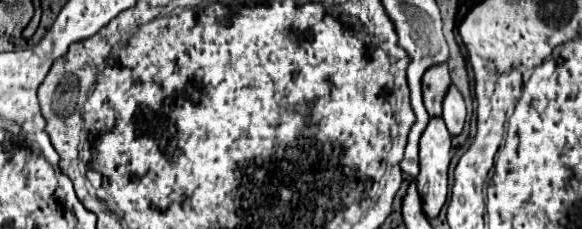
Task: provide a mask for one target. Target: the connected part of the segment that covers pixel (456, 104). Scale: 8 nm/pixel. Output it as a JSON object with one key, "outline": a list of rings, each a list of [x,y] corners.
{"outline":[[[455,84],[447,90],[447,96],[443,98],[443,120],[447,124],[449,134],[461,134],[465,124],[465,102],[459,90],[455,90]]]}

